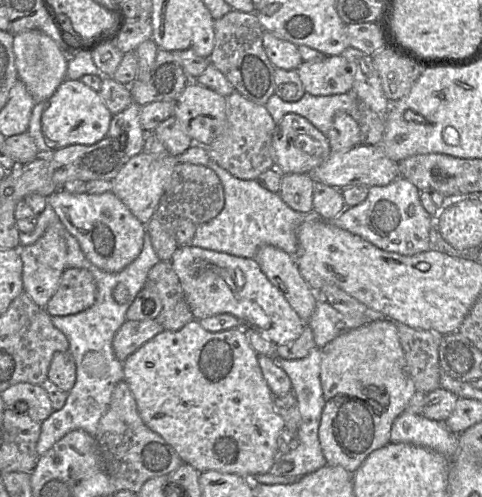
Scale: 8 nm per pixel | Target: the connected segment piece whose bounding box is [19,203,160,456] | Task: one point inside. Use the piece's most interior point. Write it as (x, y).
(90, 333)

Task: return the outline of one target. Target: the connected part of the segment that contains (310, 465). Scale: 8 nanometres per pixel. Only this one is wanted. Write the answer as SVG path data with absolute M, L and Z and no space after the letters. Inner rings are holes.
M319 412L317 419L314 419L313 415L312 420L308 418L300 423L294 435L299 441L297 448L290 450L283 456L279 451L276 453L276 461L293 464L293 469L284 476L303 477L327 464L318 437L321 413ZM309 422L310 425L308 425Z

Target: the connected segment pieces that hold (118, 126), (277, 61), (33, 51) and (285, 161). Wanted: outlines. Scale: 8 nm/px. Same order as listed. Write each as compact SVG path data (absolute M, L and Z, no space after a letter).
M133 101L125 110L113 115L107 132L108 137L119 140L126 159L143 151L144 130L140 124L141 107Z
M264 31L263 47L275 68L297 70L303 62L295 44L282 40L270 32Z
M28 30L15 34L13 52L18 78L24 83L35 103L49 99L66 79L68 55L45 33Z
M294 113L286 114L277 124L273 133L272 148L274 167L282 175L309 173L331 154L327 137L306 118Z

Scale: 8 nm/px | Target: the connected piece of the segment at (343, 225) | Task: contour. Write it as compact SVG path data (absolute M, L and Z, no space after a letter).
M399 176L386 186L369 187L367 198L362 203L346 207L337 218L326 221L384 251L406 256L426 252L429 250L429 233L434 220L421 204L420 192L410 181Z

